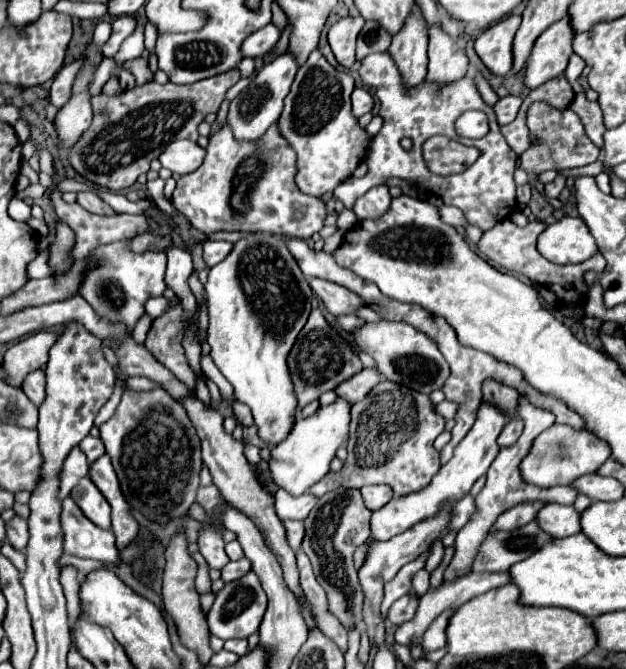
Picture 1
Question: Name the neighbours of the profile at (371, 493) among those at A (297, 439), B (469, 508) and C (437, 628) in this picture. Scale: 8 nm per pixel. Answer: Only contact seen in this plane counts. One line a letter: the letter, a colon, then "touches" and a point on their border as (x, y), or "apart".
A: apart
B: apart
C: apart

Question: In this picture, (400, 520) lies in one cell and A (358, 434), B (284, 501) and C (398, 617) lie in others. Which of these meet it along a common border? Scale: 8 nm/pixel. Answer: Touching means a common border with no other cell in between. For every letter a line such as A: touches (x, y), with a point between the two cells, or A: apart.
A: touches (420, 489)
B: apart
C: apart

